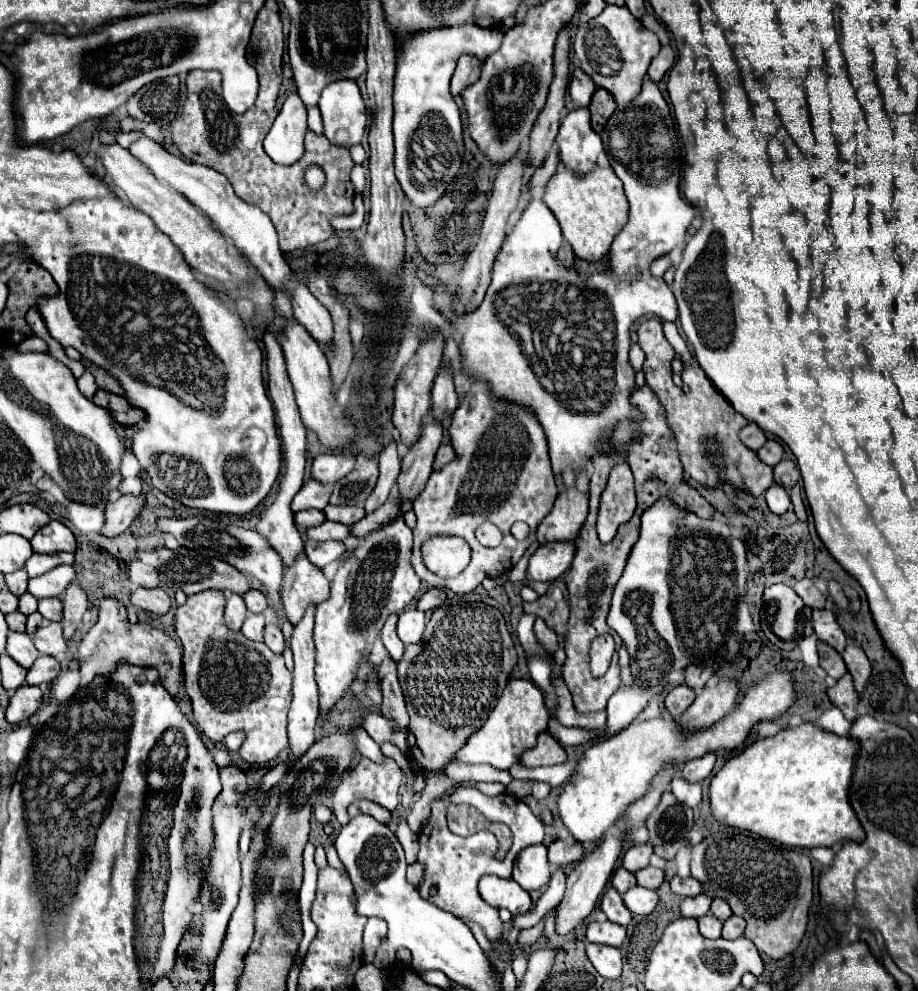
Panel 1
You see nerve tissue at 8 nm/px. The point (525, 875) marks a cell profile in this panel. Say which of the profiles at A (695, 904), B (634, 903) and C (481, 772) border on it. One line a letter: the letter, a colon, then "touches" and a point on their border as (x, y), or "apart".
A: apart
B: apart
C: apart

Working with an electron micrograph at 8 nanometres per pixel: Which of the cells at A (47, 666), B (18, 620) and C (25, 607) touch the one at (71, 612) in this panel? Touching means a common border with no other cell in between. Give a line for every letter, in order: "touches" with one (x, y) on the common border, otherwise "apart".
A: apart
B: apart
C: apart

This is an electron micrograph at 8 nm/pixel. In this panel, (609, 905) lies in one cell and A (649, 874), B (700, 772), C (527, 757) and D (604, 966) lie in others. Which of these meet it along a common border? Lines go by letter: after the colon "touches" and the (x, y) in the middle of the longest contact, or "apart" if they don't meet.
A: apart
B: apart
C: apart
D: apart

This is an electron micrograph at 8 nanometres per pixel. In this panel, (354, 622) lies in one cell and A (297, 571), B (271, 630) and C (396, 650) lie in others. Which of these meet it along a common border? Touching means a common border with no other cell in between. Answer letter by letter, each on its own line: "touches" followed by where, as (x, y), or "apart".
A: touches (325, 598)
B: apart
C: touches (386, 619)

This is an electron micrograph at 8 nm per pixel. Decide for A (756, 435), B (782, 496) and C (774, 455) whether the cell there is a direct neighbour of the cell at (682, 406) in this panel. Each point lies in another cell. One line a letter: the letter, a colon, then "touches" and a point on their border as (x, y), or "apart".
A: touches (742, 441)
B: touches (768, 488)
C: touches (762, 461)

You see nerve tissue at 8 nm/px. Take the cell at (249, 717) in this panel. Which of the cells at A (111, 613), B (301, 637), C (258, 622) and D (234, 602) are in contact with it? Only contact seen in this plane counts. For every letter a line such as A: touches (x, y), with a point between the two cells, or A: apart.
A: touches (182, 664)
B: touches (288, 711)
C: touches (249, 638)
D: touches (224, 619)

